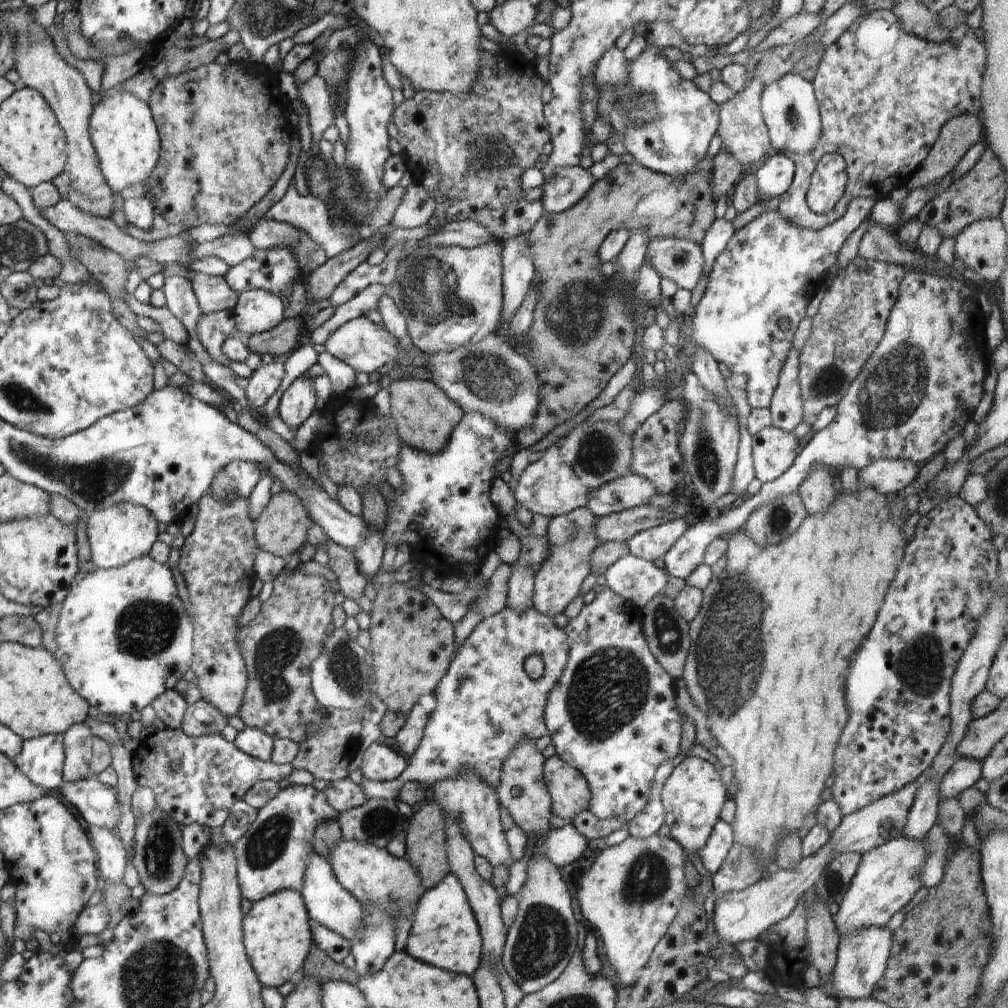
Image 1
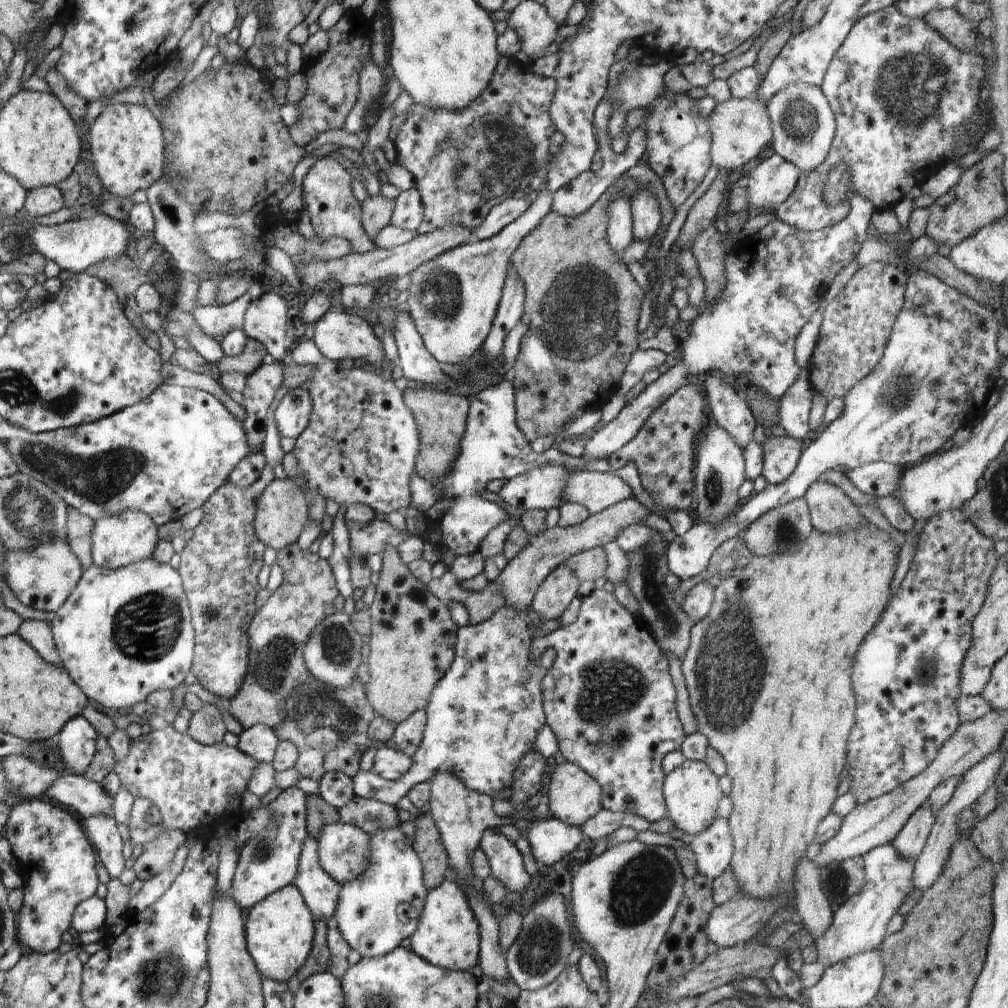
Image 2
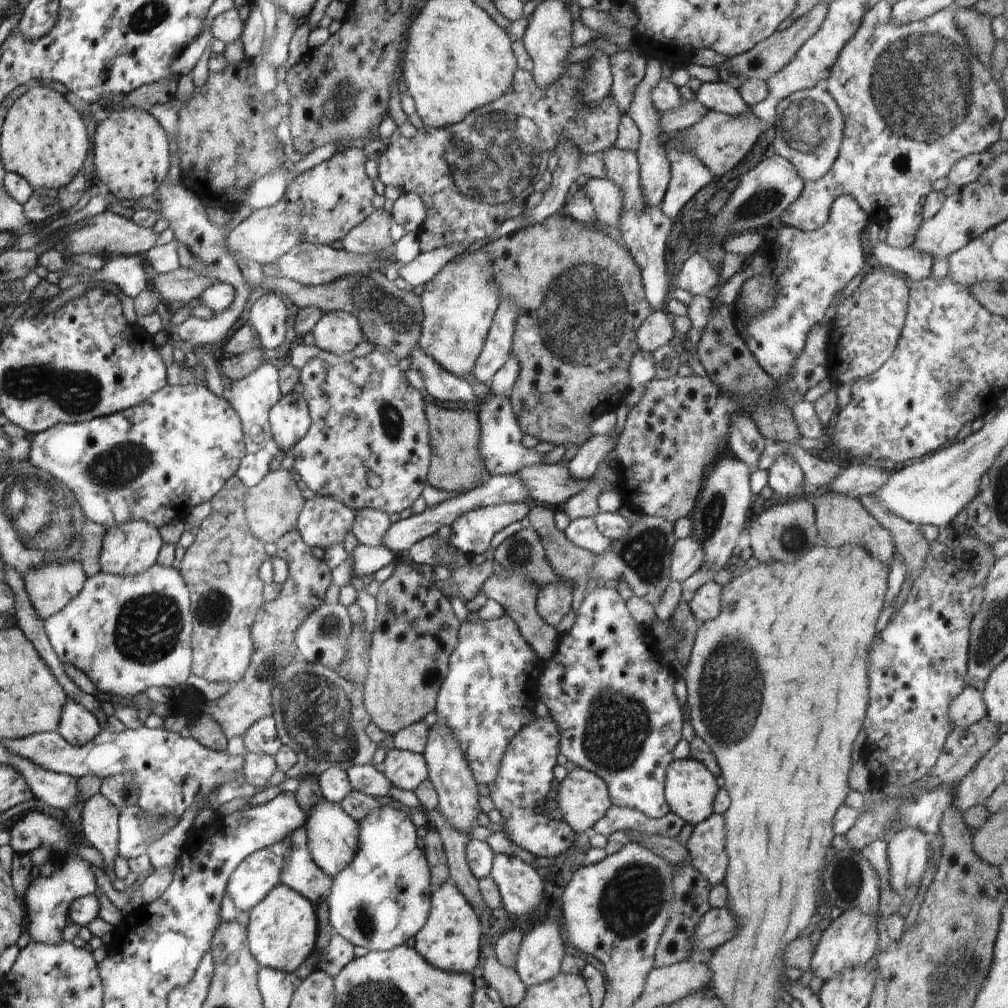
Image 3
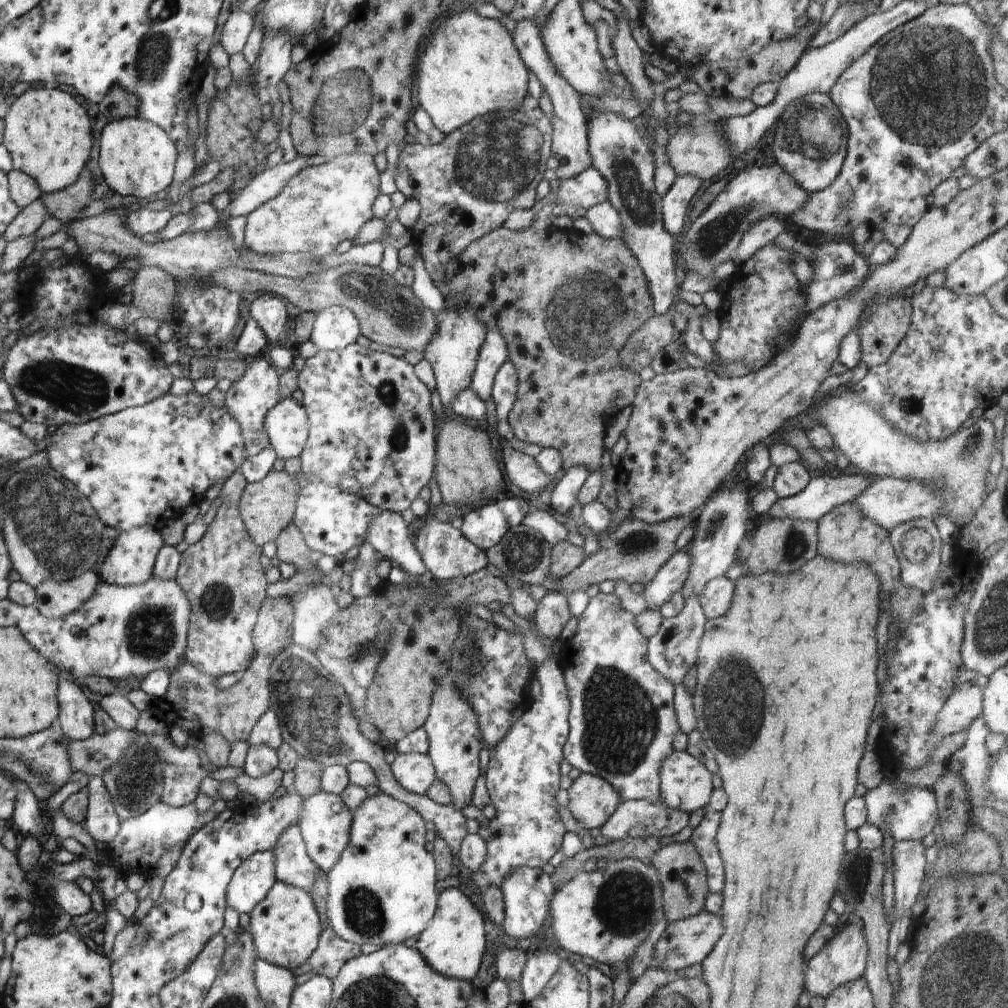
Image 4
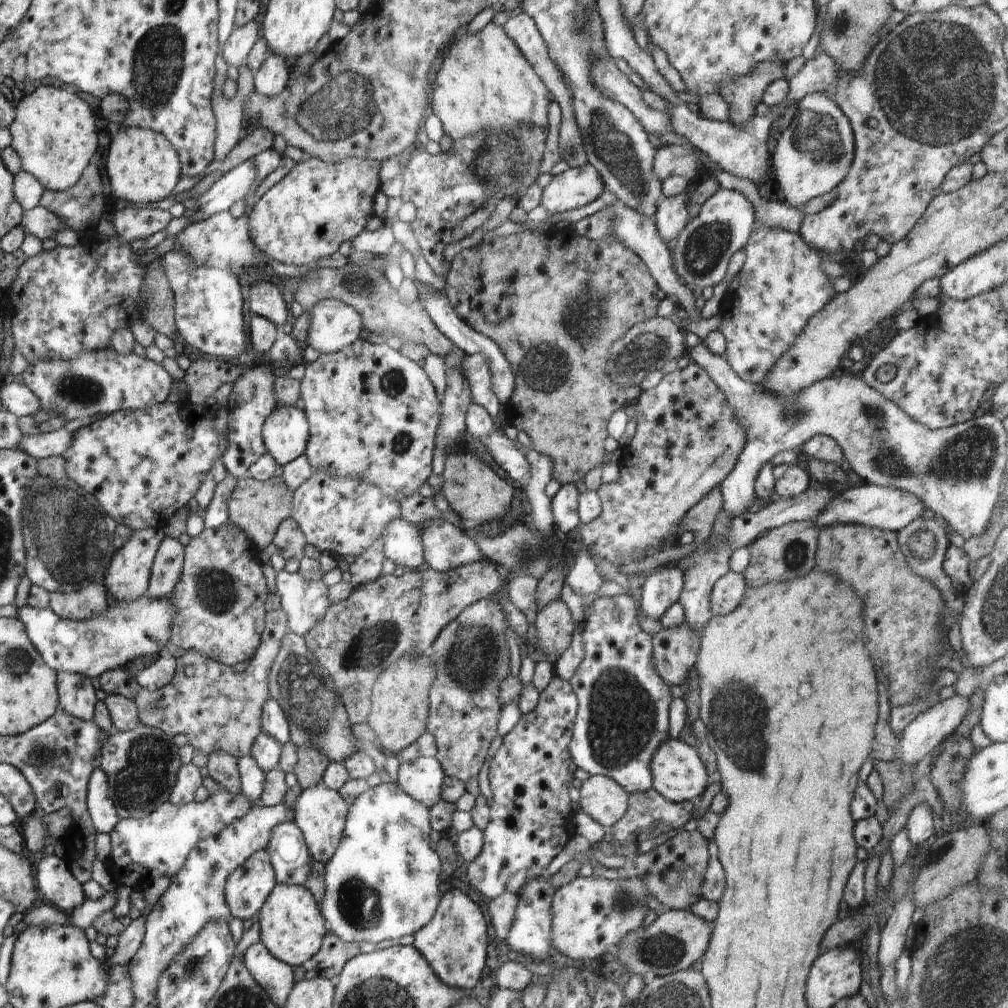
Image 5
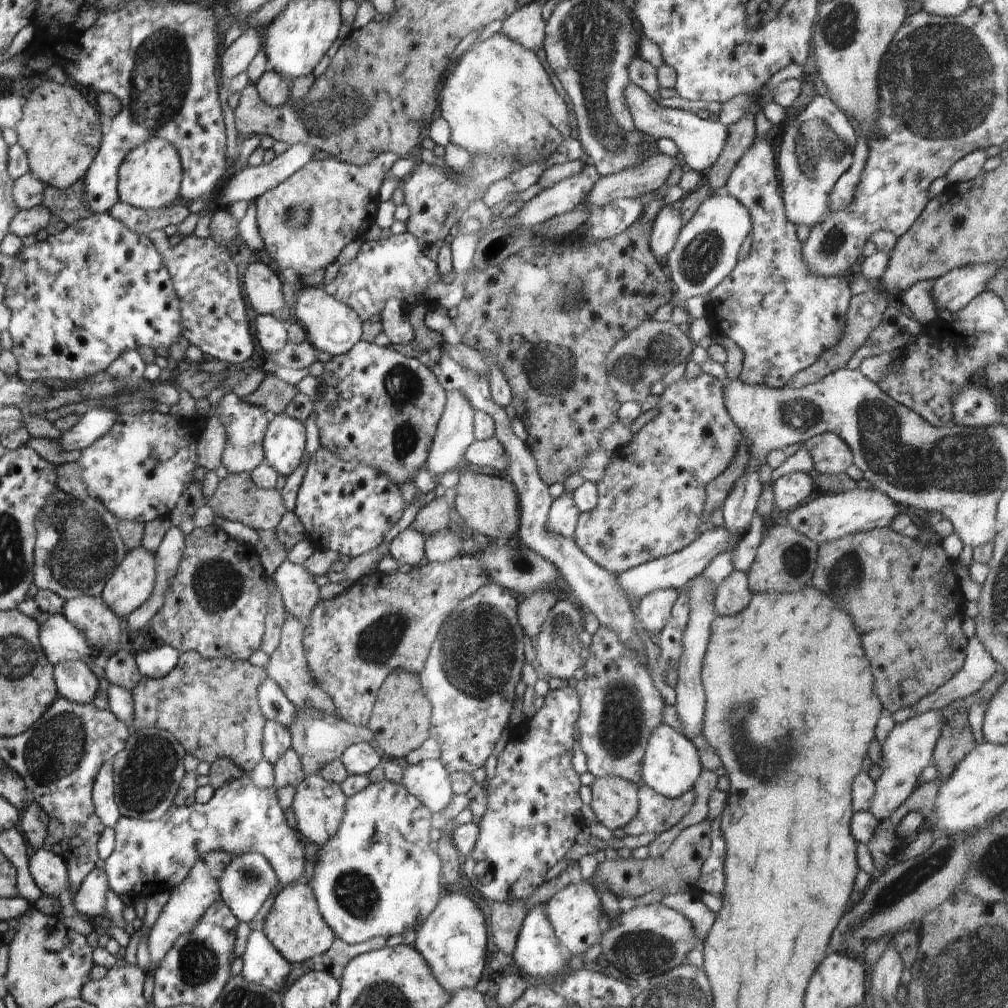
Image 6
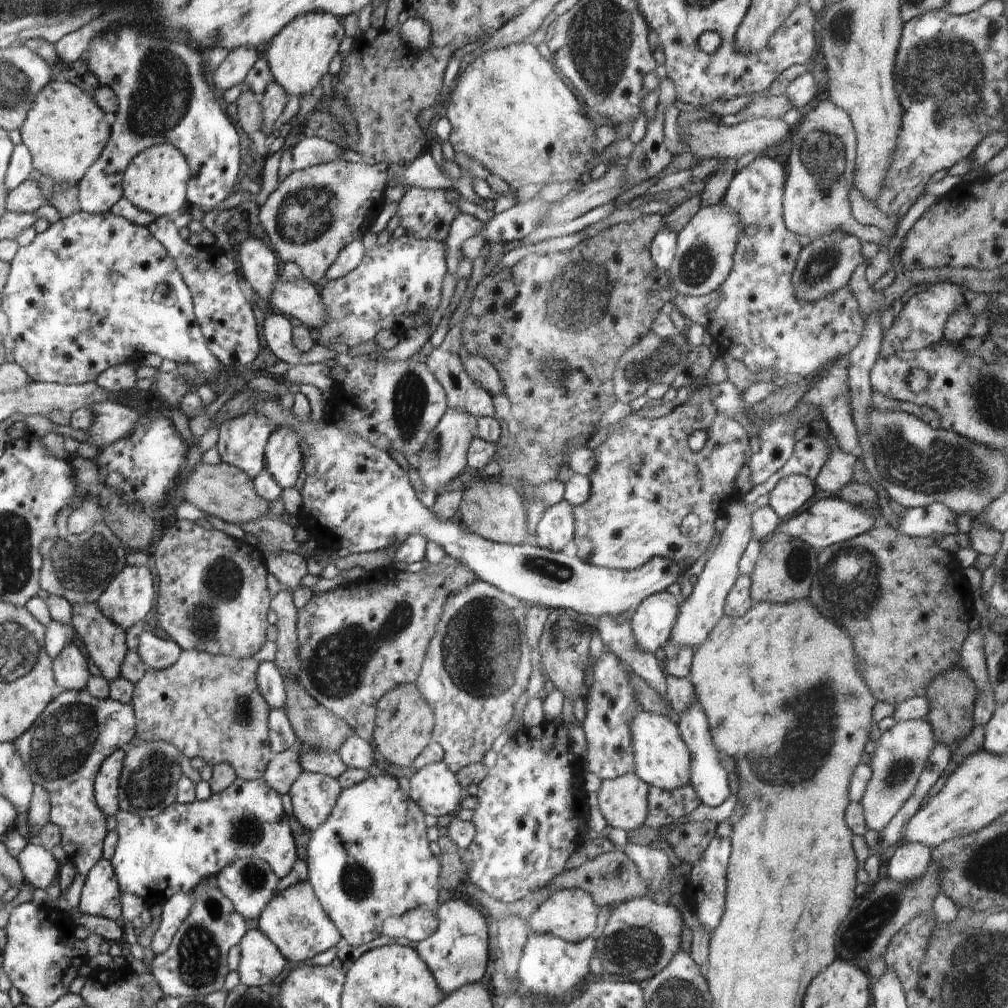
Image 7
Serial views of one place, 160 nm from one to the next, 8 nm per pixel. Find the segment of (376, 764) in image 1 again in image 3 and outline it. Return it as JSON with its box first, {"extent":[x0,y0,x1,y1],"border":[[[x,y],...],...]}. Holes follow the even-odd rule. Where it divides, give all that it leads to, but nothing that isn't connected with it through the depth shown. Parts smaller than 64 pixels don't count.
{"extent":[380,748,428,791],"border":[[[396,748],[386,753],[380,768],[392,786],[405,791],[413,791],[428,774],[423,754]]]}

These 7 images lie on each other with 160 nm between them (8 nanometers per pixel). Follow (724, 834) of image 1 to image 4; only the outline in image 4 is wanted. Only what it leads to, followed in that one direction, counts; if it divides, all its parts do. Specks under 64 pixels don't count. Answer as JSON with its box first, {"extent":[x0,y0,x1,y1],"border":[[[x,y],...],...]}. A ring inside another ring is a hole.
{"extent":[691,806,725,893],"border":[[[709,806],[703,812],[704,817],[693,830],[691,841],[705,866],[709,892],[722,893],[725,885],[725,868],[715,843],[715,836],[721,823],[721,813],[712,810]]]}

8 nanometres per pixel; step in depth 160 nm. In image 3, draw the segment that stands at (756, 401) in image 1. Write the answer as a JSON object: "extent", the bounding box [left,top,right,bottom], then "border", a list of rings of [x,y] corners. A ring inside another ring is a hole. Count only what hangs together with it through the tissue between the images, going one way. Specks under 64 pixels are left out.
{"extent":[566,195,869,479],"border":[[[840,195],[833,200],[829,219],[820,228],[813,231],[801,231],[796,227],[782,225],[774,235],[765,236],[764,243],[777,244],[777,251],[773,254],[773,256],[776,254],[774,258],[776,266],[771,270],[777,287],[774,302],[770,308],[757,315],[750,314],[746,309],[740,311],[734,308],[737,311],[735,325],[755,361],[766,374],[775,380],[776,385],[784,385],[786,379],[791,376],[798,355],[805,347],[807,335],[823,320],[826,308],[831,306],[834,296],[842,291],[856,274],[865,272],[860,234],[867,225],[869,225],[868,215],[860,206],[859,201],[850,195]],[[612,430],[606,435],[592,435],[576,449],[575,456],[566,464],[575,479],[590,479],[598,465],[607,459],[617,443]]]}

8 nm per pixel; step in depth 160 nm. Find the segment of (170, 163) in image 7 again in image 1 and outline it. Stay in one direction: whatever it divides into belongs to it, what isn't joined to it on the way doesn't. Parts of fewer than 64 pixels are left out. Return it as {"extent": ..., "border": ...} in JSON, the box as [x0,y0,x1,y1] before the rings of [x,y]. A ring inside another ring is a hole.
{"extent":[89,91,161,192],"border":[[[126,91],[103,93],[101,100],[92,107],[89,133],[100,159],[101,170],[114,192],[121,192],[132,184],[146,185],[161,154],[160,128],[149,103]]]}

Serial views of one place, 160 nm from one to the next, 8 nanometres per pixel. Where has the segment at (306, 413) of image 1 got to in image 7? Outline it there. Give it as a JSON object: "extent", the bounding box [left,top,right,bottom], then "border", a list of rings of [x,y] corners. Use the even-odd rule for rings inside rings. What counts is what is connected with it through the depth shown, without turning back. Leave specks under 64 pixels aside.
{"extent":[265,426,303,489],"border":[[[277,426],[271,434],[265,448],[265,469],[280,489],[295,486],[303,470],[303,456],[292,428]]]}

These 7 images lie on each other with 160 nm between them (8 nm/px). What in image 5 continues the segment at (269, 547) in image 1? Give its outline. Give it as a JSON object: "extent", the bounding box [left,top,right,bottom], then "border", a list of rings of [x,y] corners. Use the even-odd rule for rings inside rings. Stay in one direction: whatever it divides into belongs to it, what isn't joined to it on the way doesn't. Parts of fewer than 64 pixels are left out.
{"extent":[228,475,293,551],"border":[[[275,475],[264,482],[248,477],[237,479],[233,494],[228,500],[229,520],[242,529],[261,551],[273,542],[281,522],[290,517],[293,492],[283,477]]]}

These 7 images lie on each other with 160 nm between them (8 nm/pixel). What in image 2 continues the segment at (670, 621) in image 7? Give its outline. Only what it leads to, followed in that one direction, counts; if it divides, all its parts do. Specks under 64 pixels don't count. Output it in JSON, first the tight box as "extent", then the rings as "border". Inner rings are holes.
{"extent":[666,270,1002,581],"border":[[[926,270],[909,271],[905,299],[894,321],[882,358],[868,376],[861,378],[850,392],[846,393],[843,398],[842,414],[825,426],[818,439],[804,447],[794,472],[784,482],[777,485],[767,484],[765,489],[740,503],[734,514],[719,523],[702,522],[692,525],[692,528],[684,534],[670,536],[666,551],[669,571],[680,581],[705,574],[711,556],[725,540],[736,539],[740,530],[746,530],[759,516],[770,509],[802,498],[810,485],[820,480],[826,471],[839,469],[848,475],[849,471],[876,461],[905,468],[943,450],[946,441],[964,425],[956,416],[968,416],[968,408],[970,408],[968,422],[973,425],[980,422],[987,411],[988,393],[996,388],[996,379],[1000,377],[998,370],[1002,358],[996,347],[1001,317],[990,311],[992,307],[978,304],[974,299],[948,286]]]}

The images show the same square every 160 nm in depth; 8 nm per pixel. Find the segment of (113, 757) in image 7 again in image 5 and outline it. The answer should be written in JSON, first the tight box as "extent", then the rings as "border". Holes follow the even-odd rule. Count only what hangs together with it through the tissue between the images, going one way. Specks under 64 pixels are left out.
{"extent":[87,767,120,832],"border":[[[100,767],[91,772],[87,784],[87,807],[97,832],[112,832],[120,818],[108,796],[108,779]]]}

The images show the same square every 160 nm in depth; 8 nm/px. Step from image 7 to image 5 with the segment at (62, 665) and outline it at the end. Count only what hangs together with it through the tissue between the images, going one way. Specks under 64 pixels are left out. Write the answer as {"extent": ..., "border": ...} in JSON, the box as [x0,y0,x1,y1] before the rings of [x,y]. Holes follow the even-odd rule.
{"extent":[58,671,96,722],"border":[[[58,671],[58,690],[61,709],[66,714],[90,722],[95,716],[96,690],[86,675]]]}

